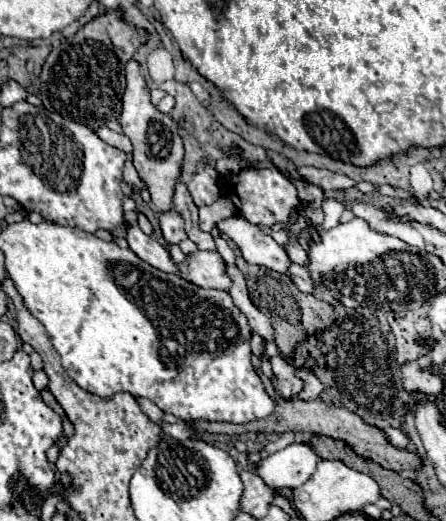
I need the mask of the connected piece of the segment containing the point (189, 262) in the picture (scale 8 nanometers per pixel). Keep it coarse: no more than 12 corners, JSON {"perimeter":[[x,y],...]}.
{"perimeter":[[197,250],[177,264],[201,288],[229,290],[217,252]]}

